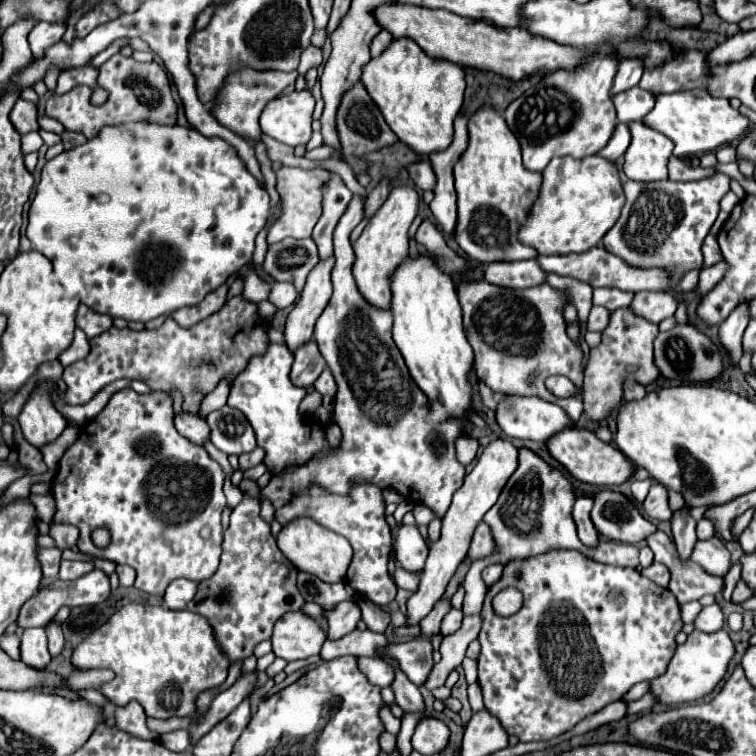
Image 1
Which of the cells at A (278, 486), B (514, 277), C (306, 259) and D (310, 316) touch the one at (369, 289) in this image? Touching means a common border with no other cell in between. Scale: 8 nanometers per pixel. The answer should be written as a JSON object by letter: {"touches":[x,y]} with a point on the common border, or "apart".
{"A":{"touches":[358,286]},"B":"apart","C":"apart","D":"apart"}

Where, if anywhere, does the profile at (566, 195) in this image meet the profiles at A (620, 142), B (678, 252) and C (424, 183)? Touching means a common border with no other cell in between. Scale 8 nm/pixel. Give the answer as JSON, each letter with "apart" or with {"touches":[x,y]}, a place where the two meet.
{"A":{"touches":[606,158]},"B":{"touches":[619,217]},"C":"apart"}

